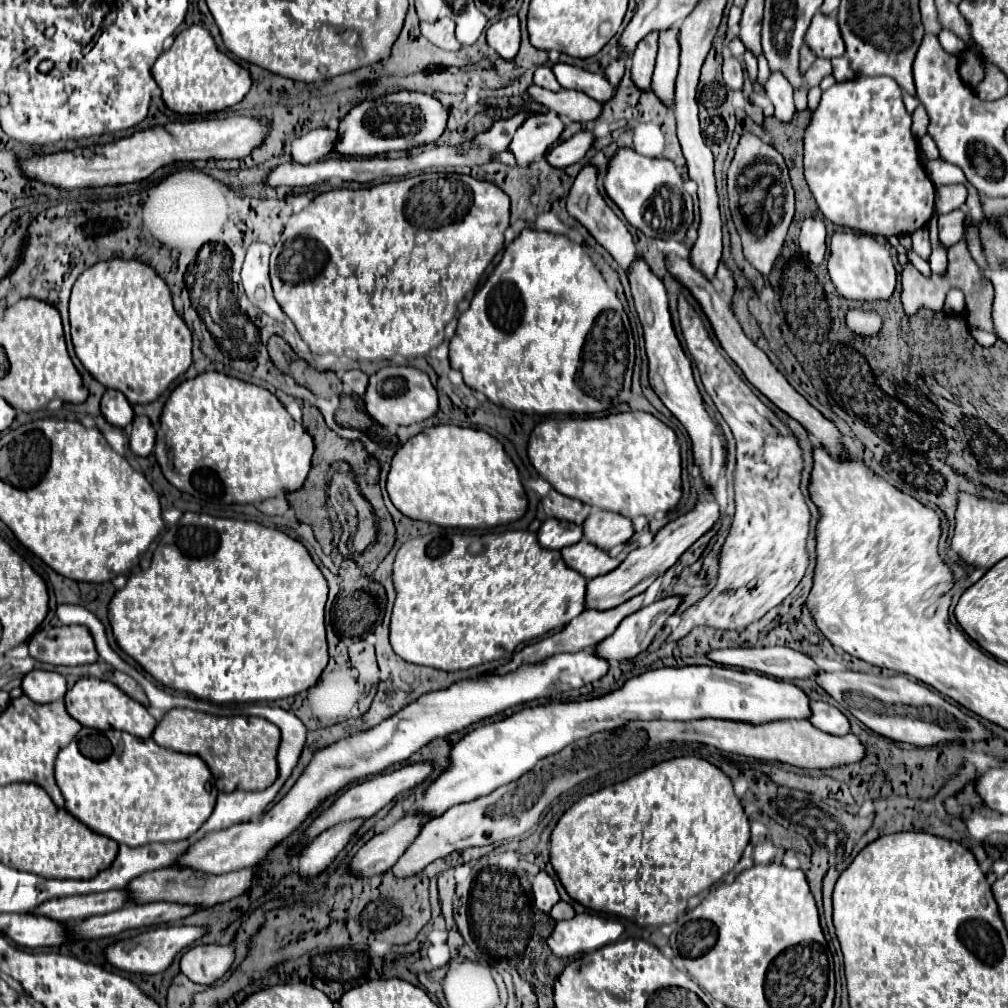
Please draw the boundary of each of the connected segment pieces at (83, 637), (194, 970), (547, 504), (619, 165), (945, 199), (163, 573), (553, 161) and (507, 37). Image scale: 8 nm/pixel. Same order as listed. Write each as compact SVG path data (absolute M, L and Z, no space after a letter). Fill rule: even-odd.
M60 625L38 631L28 641L30 655L50 665L88 665L98 659L94 639L84 625ZM44 647L40 655L38 649Z
M198 945L188 949L182 959L180 967L182 973L198 983L198 985L212 985L222 979L234 963L234 947L230 945Z
M552 489L544 499L542 499L544 511L548 517L560 519L560 521L572 521L576 525L582 525L588 519L590 507L578 499L566 497L562 493L558 493L556 489Z
M618 149L610 161L604 187L610 199L622 209L628 223L640 229L646 237L674 239L678 243L686 239L686 231L692 225L692 197L682 189L682 177L672 161L650 159L632 149ZM652 203L656 207L656 215L652 213Z
M946 185L936 191L936 213L950 213L952 209L960 209L966 201L964 185Z
M184 513L176 527L168 527L162 533L162 541L152 555L150 569L130 575L124 589L116 591L110 601L110 625L118 645L150 675L165 687L172 687L176 691L190 693L198 699L206 699L212 703L248 703L248 701L276 701L290 695L298 695L308 691L320 679L324 667L328 665L328 645L326 645L326 631L324 631L324 605L328 595L328 583L312 561L306 547L288 537L286 533L264 527L260 523L238 521L238 519L220 519L206 513ZM266 557L274 557L274 561L266 561Z
M578 131L576 135L562 141L560 145L556 145L550 151L548 163L552 167L568 167L568 165L580 161L586 155L586 151L594 145L594 141L596 141L594 131Z
M518 15L506 17L490 25L486 31L488 45L504 59L514 59L520 47L520 19Z

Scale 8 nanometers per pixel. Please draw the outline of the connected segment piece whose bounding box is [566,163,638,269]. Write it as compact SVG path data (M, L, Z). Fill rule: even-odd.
M584 165L584 169L578 173L572 189L570 189L570 195L568 195L568 201L566 201L566 209L568 213L578 219L588 231L590 235L622 265L622 269L628 269L628 265L636 259L638 255L638 247L634 245L632 241L632 235L628 233L624 221L608 207L608 203L604 201L604 197L600 195L598 191L598 169L594 165Z

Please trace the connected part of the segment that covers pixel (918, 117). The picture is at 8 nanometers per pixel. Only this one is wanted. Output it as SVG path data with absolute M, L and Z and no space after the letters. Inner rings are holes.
M920 103L912 113L912 133L916 138L920 138L927 133L927 126L929 123L928 115L924 106Z

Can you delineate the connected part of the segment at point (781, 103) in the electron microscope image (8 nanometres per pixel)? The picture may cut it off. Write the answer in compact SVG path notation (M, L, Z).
M770 73L764 91L768 95L768 99L772 101L772 105L776 107L776 117L780 121L790 121L794 115L794 101L792 101L792 85L788 85L788 81L784 81L784 77L780 77L780 73Z

